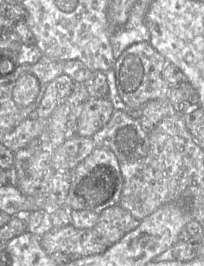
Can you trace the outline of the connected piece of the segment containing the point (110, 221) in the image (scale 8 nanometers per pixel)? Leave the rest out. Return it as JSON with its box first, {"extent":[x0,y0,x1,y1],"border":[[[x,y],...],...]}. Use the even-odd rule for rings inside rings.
{"extent":[94,204,140,244],"border":[[[117,204],[99,213],[94,229],[110,244],[114,244],[125,234],[135,229],[140,224],[140,221]]]}

